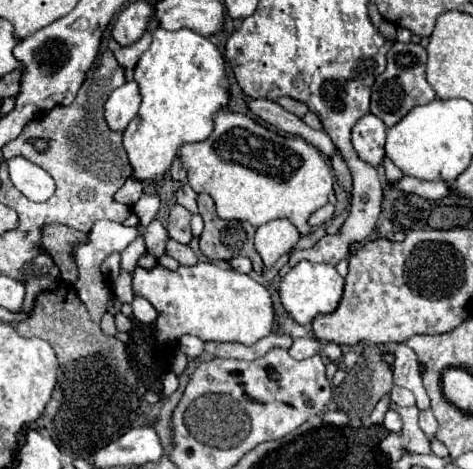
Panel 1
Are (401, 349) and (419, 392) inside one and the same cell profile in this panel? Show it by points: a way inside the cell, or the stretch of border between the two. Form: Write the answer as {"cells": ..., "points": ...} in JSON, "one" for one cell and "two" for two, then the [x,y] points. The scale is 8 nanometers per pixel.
{"cells":"one","points":[[412,371]]}

